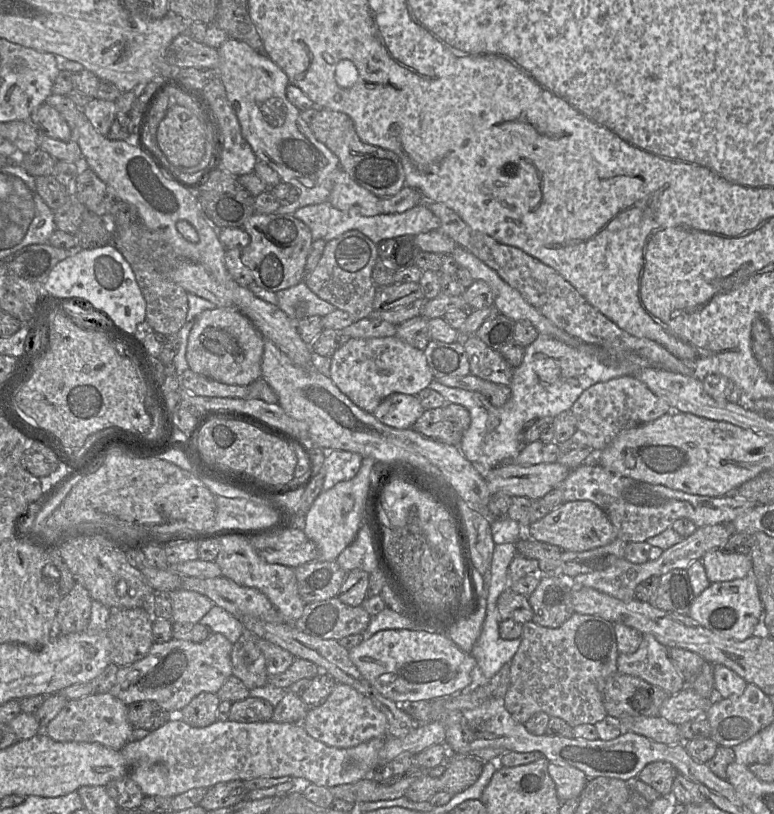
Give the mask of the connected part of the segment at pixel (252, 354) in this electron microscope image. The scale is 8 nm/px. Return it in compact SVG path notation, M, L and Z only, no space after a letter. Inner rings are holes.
M236 307L205 310L196 317L189 334L186 360L189 369L217 382L247 386L261 377L264 338Z

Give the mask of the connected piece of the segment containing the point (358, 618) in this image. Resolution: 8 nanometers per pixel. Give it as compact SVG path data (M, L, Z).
M332 597L306 604L302 616L292 623L298 630L321 638L338 640L363 633L371 615L362 605L350 606Z

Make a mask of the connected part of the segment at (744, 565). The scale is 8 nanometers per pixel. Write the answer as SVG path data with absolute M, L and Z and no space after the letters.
M722 549L708 551L701 561L711 583L744 578L752 568L751 554L728 553Z

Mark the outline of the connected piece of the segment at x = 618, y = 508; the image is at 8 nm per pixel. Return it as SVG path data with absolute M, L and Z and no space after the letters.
M587 462L576 469L571 470L567 478L559 484L557 489L561 491L564 502L589 500L598 505L606 513L612 525L615 527L617 537L626 543L645 542L649 538L672 527L673 523L680 518L691 520L697 528L708 525L732 523L739 515L752 510L758 505L757 503L748 500L745 497L739 497L736 494L734 496L709 497L674 490L664 485L637 481L613 473L599 465L597 462Z

